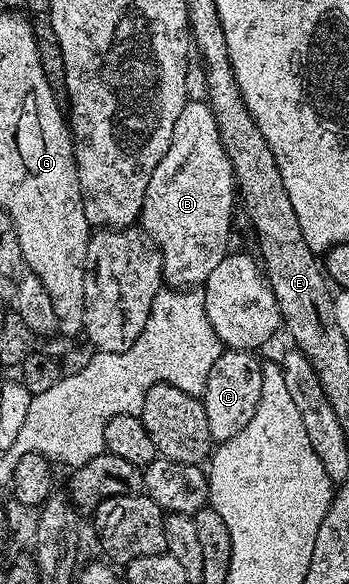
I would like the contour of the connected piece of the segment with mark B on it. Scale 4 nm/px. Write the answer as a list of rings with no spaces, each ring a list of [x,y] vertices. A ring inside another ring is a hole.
[[[189,99],[182,114],[178,114],[178,122],[174,122],[170,146],[162,162],[158,162],[158,170],[154,170],[150,178],[138,221],[145,237],[159,252],[163,279],[167,283],[169,280],[173,289],[192,290],[203,285],[204,280],[210,278],[212,271],[218,267],[218,262],[222,262],[222,258],[228,255],[228,239],[232,236],[232,211],[235,208],[238,208],[238,185],[232,174],[232,163],[218,134],[218,122],[203,99]]]

